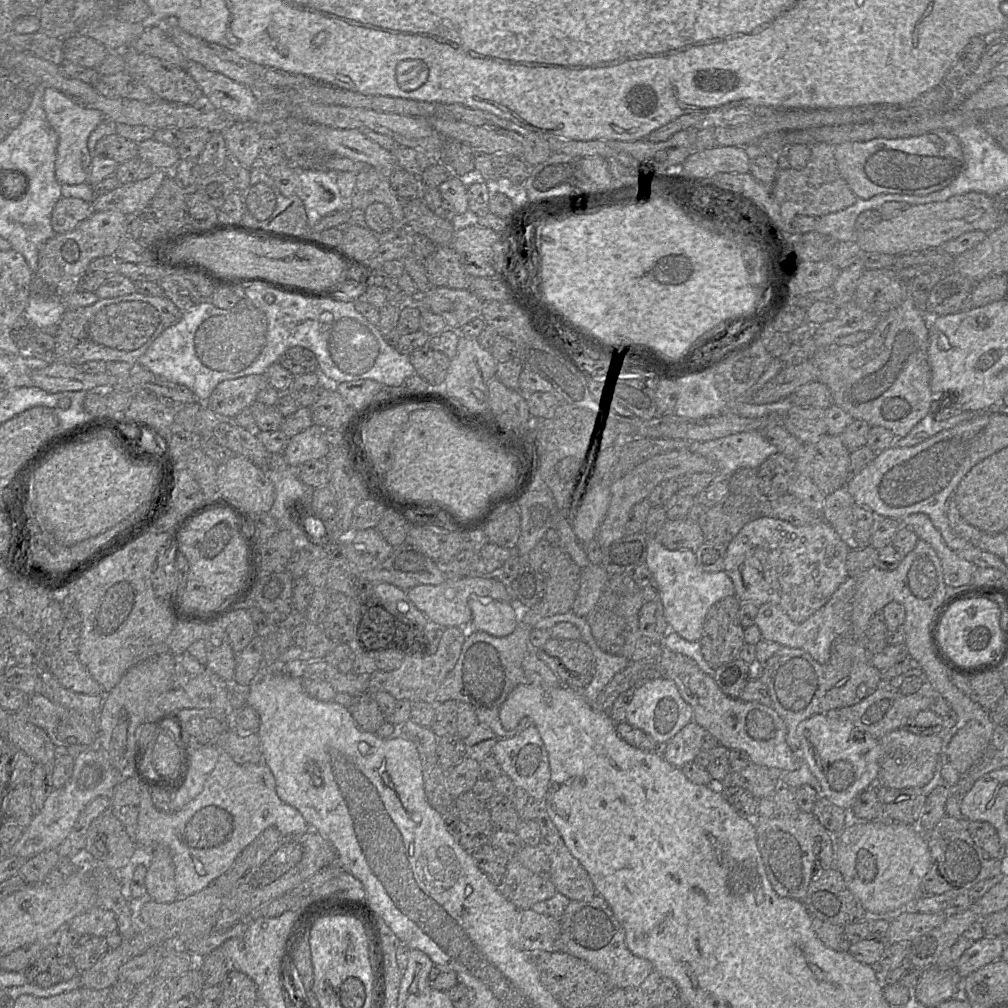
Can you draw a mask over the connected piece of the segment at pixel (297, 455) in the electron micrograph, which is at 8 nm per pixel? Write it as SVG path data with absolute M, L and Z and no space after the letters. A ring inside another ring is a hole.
M313 424L291 437L283 452L286 463L292 468L297 468L309 460L325 458L329 451L329 443L324 436L324 429L330 428Z

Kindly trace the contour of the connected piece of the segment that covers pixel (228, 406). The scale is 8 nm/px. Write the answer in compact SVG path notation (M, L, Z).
M252 374L240 378L229 379L220 382L205 404L215 413L235 417L243 409L249 408L256 401L258 393L268 385L265 374Z

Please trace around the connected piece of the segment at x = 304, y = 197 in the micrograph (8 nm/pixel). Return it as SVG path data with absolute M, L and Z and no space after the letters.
M297 170L297 195L303 202L312 228L329 213L347 208L336 183L337 172Z

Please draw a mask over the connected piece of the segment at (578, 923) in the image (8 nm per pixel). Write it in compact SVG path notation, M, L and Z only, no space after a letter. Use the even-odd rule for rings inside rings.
M595 894L590 899L570 900L559 918L561 936L559 951L587 962L609 984L611 989L639 987L653 971L646 959L634 955L625 943L625 931L603 897Z

